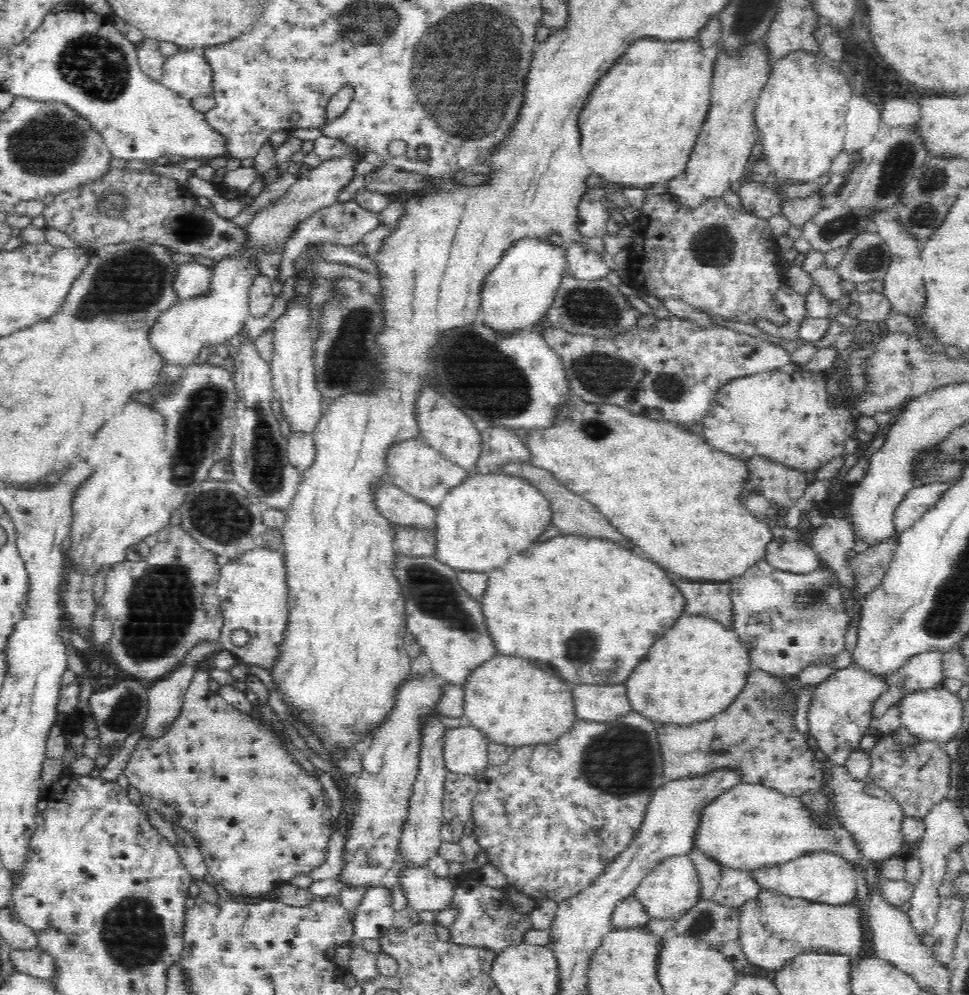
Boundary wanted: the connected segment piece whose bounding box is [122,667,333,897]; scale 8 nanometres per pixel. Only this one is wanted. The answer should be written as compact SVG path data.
M202 667L198 668L198 672L194 674L194 678L185 690L180 714L177 714L173 722L169 724L168 730L160 738L140 738L137 741L138 744L134 746L122 773L126 776L130 785L138 789L142 796L150 796L153 805L157 807L165 805L175 814L175 818L168 818L168 821L174 831L176 829L183 830L196 840L198 851L200 851L200 855L202 855L204 863L209 869L211 881L222 884L232 894L242 892L244 896L258 897L262 896L262 892L272 893L279 885L288 883L296 876L308 875L312 870L319 868L326 862L328 842L330 842L330 836L333 832L331 829L330 804L328 804L330 798L319 779L311 773L308 776L306 769L296 762L294 756L286 750L285 746L279 744L279 738L270 726L265 726L258 719L254 719L249 714L242 713L241 710L228 704L218 692L211 690L209 680L209 670Z

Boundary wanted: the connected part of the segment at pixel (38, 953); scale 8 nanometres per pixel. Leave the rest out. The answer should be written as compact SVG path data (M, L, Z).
M41 948L12 949L8 956L14 970L30 976L49 979L54 974L53 958Z

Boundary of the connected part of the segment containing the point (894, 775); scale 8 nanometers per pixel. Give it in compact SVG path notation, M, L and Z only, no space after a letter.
M885 734L869 751L869 777L873 783L892 794L902 805L905 816L924 818L930 807L947 798L951 773L951 759L938 742L916 739L914 746L901 746L895 736Z

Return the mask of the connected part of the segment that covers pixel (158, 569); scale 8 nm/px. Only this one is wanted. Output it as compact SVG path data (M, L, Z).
M181 524L166 525L157 534L156 544L150 548L146 559L127 559L106 573L105 592L101 599L102 608L112 622L112 636L109 639L109 660L120 668L120 672L132 676L133 680L151 686L164 679L179 667L186 653L197 642L204 639L218 641L218 631L223 625L219 599L215 586L219 579L220 565L212 551L198 544Z

